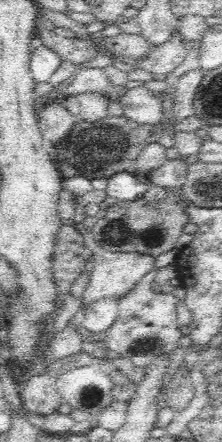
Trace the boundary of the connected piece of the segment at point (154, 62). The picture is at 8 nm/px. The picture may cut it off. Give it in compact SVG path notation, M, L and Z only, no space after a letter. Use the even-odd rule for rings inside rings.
M180 32L165 46L153 48L148 58L142 60L137 68L147 72L154 82L167 82L168 78L182 66L188 50L182 44Z

